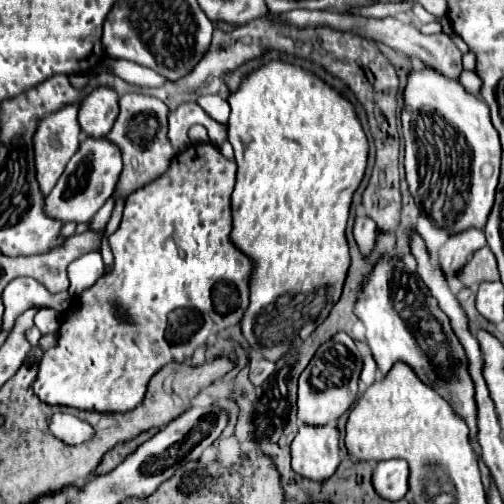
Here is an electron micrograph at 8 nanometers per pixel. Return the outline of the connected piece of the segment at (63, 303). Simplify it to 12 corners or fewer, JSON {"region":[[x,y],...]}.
{"region":[[33,278],[11,280],[3,290],[3,332],[33,306],[65,312],[67,291],[51,294]]}

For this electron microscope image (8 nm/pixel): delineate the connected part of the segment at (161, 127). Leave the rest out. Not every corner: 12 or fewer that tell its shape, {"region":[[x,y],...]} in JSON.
{"region":[[119,98],[107,136],[123,156],[115,202],[165,174],[175,156],[169,108]]}

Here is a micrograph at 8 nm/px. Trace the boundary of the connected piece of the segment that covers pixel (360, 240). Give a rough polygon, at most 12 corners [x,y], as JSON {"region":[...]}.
{"region":[[367,216],[355,220],[353,234],[361,254],[377,242],[377,226]]}

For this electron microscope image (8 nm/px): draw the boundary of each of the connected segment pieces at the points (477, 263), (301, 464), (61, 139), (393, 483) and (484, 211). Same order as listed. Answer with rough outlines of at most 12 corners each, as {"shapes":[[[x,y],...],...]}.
{"shapes":[[[489,248],[475,252],[457,280],[467,288],[499,280]],[[301,426],[291,444],[293,470],[311,482],[341,462],[339,430]],[[77,106],[45,116],[33,136],[47,196],[79,148]],[[405,460],[379,462],[377,492],[401,500],[409,492]],[[429,68],[401,112],[417,208],[483,230],[501,164],[487,104]]]}

